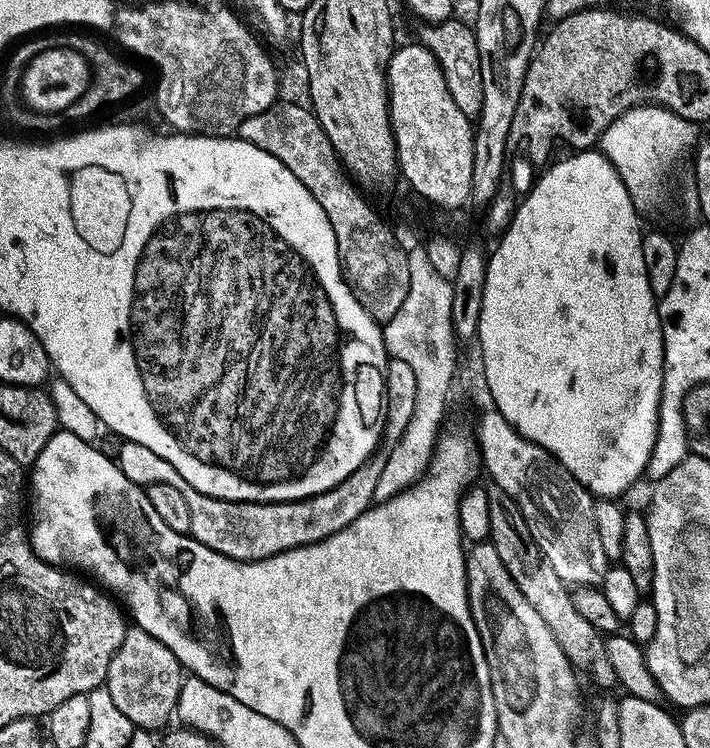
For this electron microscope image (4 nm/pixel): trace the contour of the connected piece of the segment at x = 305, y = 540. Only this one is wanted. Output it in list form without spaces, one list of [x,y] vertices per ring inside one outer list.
[[[133,440],[123,441],[119,445],[120,456],[118,463],[122,474],[130,478],[130,482],[141,486],[149,484],[165,484],[174,486],[174,490],[182,493],[186,498],[186,506],[190,508],[190,535],[202,546],[210,546],[218,554],[226,554],[235,560],[261,560],[270,558],[274,554],[282,554],[291,548],[306,546],[314,542],[322,542],[330,538],[330,534],[338,534],[354,518],[358,518],[363,512],[371,508],[376,500],[376,487],[378,477],[382,474],[384,456],[373,454],[365,464],[358,466],[350,478],[338,482],[330,490],[326,490],[317,496],[311,496],[305,500],[291,500],[290,502],[278,502],[277,504],[259,504],[258,502],[230,502],[210,498],[182,478],[166,458],[158,458],[154,450],[146,450],[142,442]]]

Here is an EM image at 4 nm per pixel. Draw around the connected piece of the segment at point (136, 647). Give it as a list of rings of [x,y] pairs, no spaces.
[[[132,626],[125,631],[121,646],[110,660],[104,687],[133,727],[156,732],[173,717],[183,681],[184,669],[174,654],[152,635]]]

